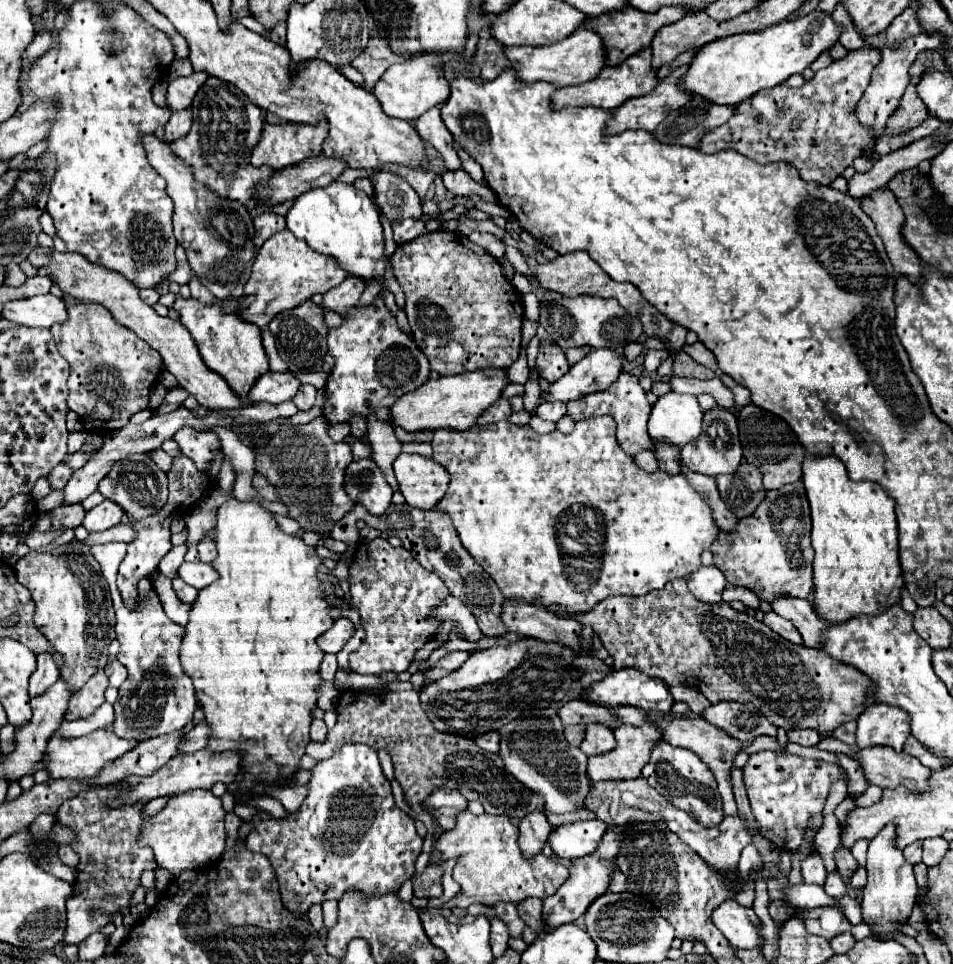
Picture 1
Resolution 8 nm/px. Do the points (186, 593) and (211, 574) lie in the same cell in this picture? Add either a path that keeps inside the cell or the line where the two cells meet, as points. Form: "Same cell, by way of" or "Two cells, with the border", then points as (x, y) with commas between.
Two cells, with the border (177, 577), (179, 577), (179, 579), (182, 579), (186, 584), (193, 586), (194, 588), (196, 588), (196, 590), (199, 591)

